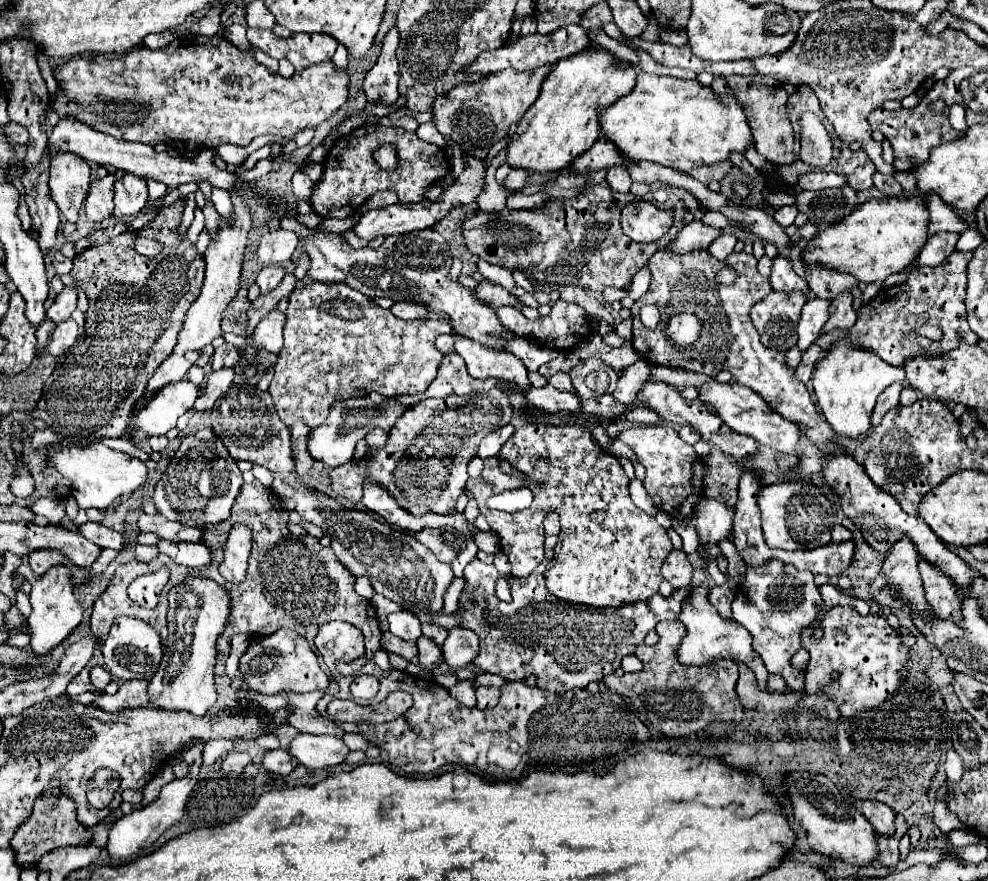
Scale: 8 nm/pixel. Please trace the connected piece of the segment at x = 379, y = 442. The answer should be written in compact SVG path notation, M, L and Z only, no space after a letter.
M374 428L374 430L370 430L366 434L366 446L368 446L368 450L382 448L384 446L384 440L388 440L388 432L384 432L380 428Z

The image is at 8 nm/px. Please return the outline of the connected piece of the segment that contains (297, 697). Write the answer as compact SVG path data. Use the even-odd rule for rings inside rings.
M325 691L310 692L304 694L286 694L288 704L292 708L288 722L298 728L300 732L308 732L308 734L336 734L336 736L344 736L344 732L340 732L336 728L336 724L320 714L316 714L316 702L325 695Z

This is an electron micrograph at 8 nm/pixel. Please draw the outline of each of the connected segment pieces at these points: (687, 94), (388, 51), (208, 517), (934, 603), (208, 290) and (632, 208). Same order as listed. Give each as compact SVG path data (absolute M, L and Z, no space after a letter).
M642 70L634 90L602 110L600 124L600 134L612 140L624 158L634 162L648 160L680 172L712 166L728 160L732 152L744 154L746 148L754 146L744 106L734 96L718 96L698 80L656 76Z
M392 26L390 32L384 36L382 54L378 62L364 78L364 94L368 102L384 100L386 104L394 104L398 100L398 80L400 80L400 68L396 60L398 42L400 38L396 26Z
M200 428L196 434L190 434L182 440L166 472L156 484L152 502L158 514L168 520L180 520L198 528L206 528L224 522L230 516L230 508L240 494L242 482L244 480L236 460L228 456L228 450L216 432L212 428Z
M918 560L918 570L922 574L922 582L924 582L924 592L926 592L926 600L932 606L932 610L946 620L958 622L960 616L960 598L956 594L956 588L952 588L952 580L948 580L948 576L944 576L944 572L936 572L936 568L932 568L932 564L928 564L928 560Z
M236 188L236 192L232 192L232 216L220 218L220 228L216 232L216 236L212 238L212 242L208 244L208 250L204 254L206 260L206 278L204 278L204 286L200 296L196 298L196 302L190 306L190 310L186 312L186 320L184 326L178 334L178 344L174 348L174 352L158 366L158 370L154 372L154 376L150 378L146 392L142 398L150 398L156 390L160 390L162 386L166 386L168 382L174 380L182 380L188 372L188 368L192 366L192 362L188 362L184 358L184 354L188 350L200 350L206 344L210 344L214 338L218 338L220 332L220 316L224 312L224 308L228 306L228 302L236 296L238 288L240 288L240 270L242 270L242 256L244 256L244 248L248 242L248 232L252 228L252 214L248 210L248 204L244 202L244 198L238 194L240 188Z
M646 201L626 204L621 211L621 227L632 240L650 243L660 239L673 222L673 214L669 210L660 210Z

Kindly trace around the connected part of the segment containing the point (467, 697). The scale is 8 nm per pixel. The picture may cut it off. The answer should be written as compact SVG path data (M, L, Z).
M464 680L464 682L458 682L456 686L452 686L448 692L464 706L476 706L476 696L474 696L474 684L472 680Z

